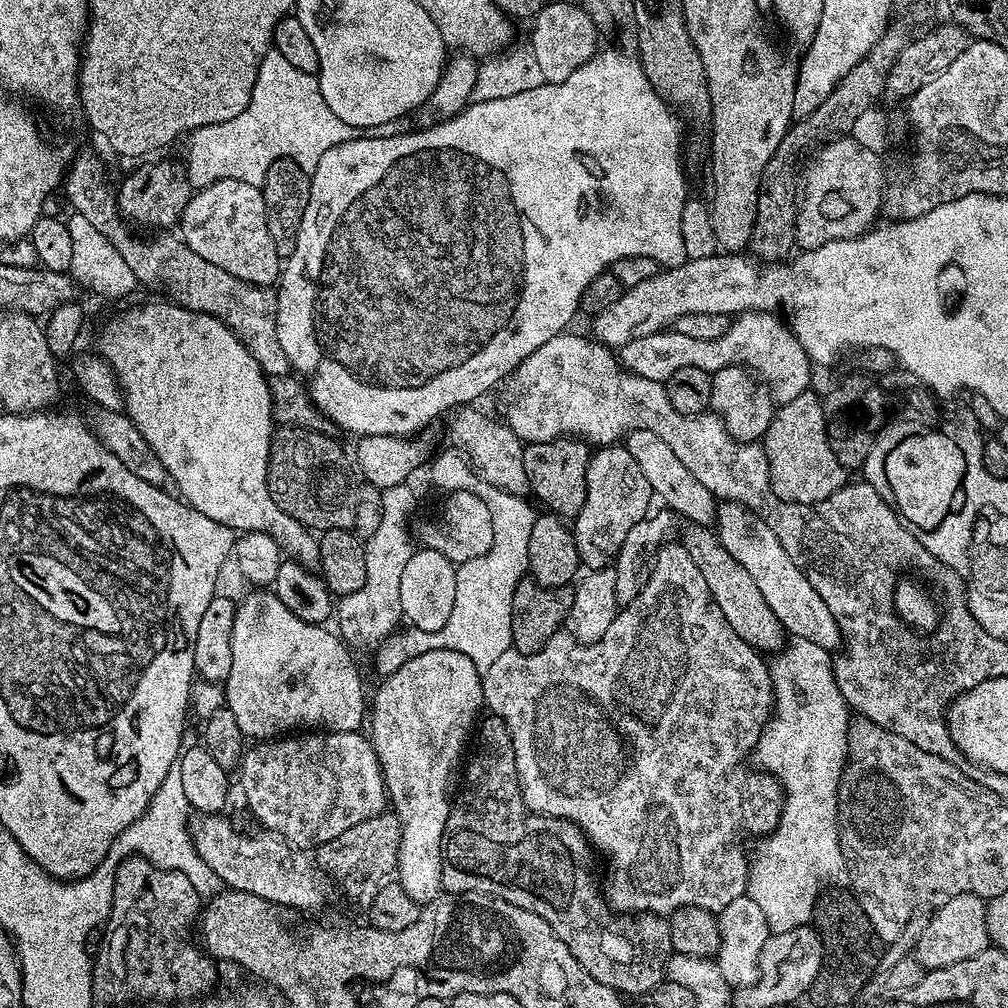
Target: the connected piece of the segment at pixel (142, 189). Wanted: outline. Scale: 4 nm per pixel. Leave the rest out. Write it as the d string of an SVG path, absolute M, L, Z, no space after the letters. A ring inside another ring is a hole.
M152 158L140 165L118 184L118 203L120 215L133 225L141 224L144 230L168 230L179 221L186 210L188 200L194 191L187 180L187 170L183 163L175 164L172 160ZM152 160L152 161L151 161ZM148 163L149 164L144 164ZM136 223L136 224L135 224Z

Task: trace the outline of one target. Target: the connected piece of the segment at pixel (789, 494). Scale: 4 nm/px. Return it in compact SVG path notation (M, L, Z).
M809 390L798 394L794 402L779 405L763 438L764 463L770 470L774 494L787 504L817 504L846 483L846 469L834 458L828 441L828 420L820 400Z

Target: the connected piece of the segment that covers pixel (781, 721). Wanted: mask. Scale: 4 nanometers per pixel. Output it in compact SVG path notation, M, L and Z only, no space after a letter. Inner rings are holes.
M806 638L789 639L771 657L768 673L772 679L774 711L756 743L754 764L759 771L770 773L782 786L784 809L780 815L780 825L763 837L756 849L751 849L746 895L758 902L762 914L766 914L768 931L773 933L805 927L813 919L816 910L816 889L825 881L841 880L838 790L844 776L844 763L850 758L850 709L834 678L833 653L822 646L814 646L814 642L806 642Z

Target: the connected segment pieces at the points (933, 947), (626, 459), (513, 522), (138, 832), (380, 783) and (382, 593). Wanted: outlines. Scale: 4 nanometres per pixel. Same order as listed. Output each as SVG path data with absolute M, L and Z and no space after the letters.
M958 894L939 905L927 917L927 924L922 936L917 940L915 958L925 970L954 966L954 962L966 962L966 958L974 958L974 954L982 954L990 946L986 914L988 906L983 896L974 894Z
M617 442L597 447L588 457L588 469L586 470L586 502L582 502L582 510L578 510L578 514L574 517L570 524L572 537L576 543L578 558L580 559L581 565L588 570L593 568L609 567L609 565L615 561L618 550L622 550L622 541L625 540L626 534L630 534L630 529L632 529L636 523L642 522L642 518L644 516L649 515L650 509L653 507L653 505L651 506L652 500L654 501L654 493L652 491L652 487L650 486L650 482L646 482L646 478L642 474L641 468L638 467L638 462L634 462L634 457L630 455L630 450L627 446L623 443Z
M445 447L445 452L440 452L431 457L430 463L427 465L426 473L432 479L432 484L436 488L445 488L445 493L453 492L469 492L470 494L478 494L478 498L482 498L482 502L486 502L487 508L490 510L490 518L494 518L494 542L490 542L490 550L486 550L486 554L482 554L478 558L468 560L466 563L459 565L456 569L456 585L454 586L454 607L456 612L450 612L451 620L446 621L448 628L442 626L440 636L436 636L436 640L440 640L440 644L448 644L448 636L452 636L452 646L450 650L464 648L462 654L466 654L466 658L470 658L470 662L474 662L474 666L480 664L478 671L483 673L490 670L490 666L494 666L497 658L502 658L502 654L506 654L505 648L500 648L500 644L506 644L512 648L512 602L514 600L514 590L518 586L520 580L525 579L528 572L528 551L530 550L530 529L534 527L538 512L527 503L525 497L515 496L509 492L498 490L494 486L490 486L490 482L486 482L475 470L459 450L454 447Z
M174 766L168 771L166 778L162 778L162 786L158 786L156 797L152 799L148 809L121 836L117 836L114 848L117 853L124 852L120 854L125 857L138 855L159 868L178 870L178 874L186 874L186 878L190 878L194 890L198 890L201 897L211 898L221 891L222 885L214 870L206 866L194 846L189 831L188 812L190 813L190 802L182 787L182 770Z
M312 730L307 734L288 734L283 738L253 743L245 751L238 775L244 783L244 800L264 823L261 825L301 850L315 850L330 842L330 838L338 838L338 834L350 830L350 826L358 826L358 822L366 822L366 818L374 818L386 808L384 775L371 739L363 731Z
M402 483L381 491L382 522L378 530L374 530L374 534L367 537L364 545L366 584L360 590L349 596L339 597L338 600L339 635L349 649L357 653L368 651L371 653L378 649L390 635L397 631L402 620L400 610L402 570L406 570L406 562L410 562L414 551L414 544L408 541L408 532L404 529L408 524L408 515L416 504L408 487L407 483Z

